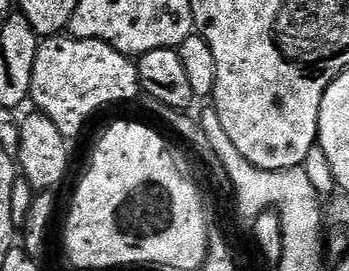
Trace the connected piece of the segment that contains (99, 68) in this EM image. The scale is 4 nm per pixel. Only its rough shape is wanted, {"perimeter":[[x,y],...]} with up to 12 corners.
{"perimeter":[[39,40],[30,101],[73,139],[139,93],[108,43]]}

